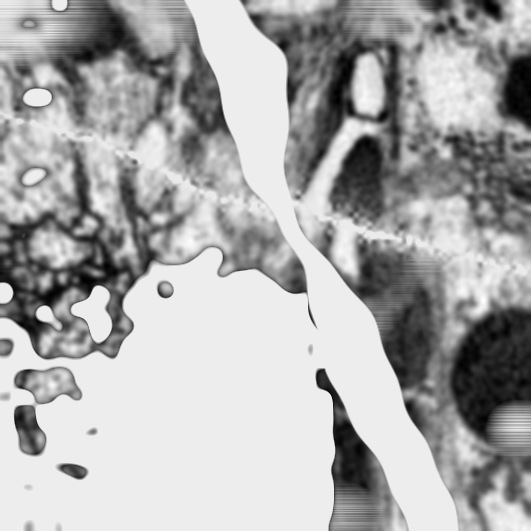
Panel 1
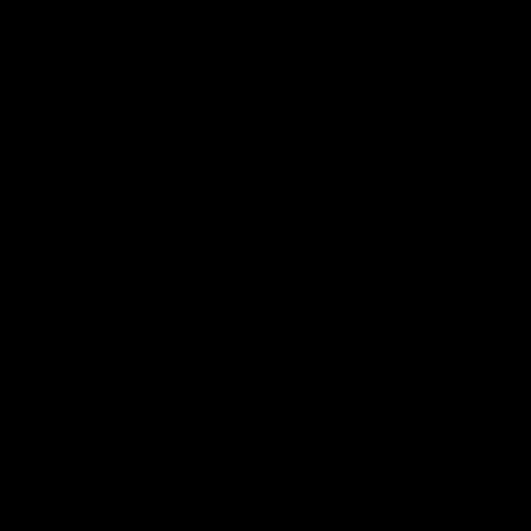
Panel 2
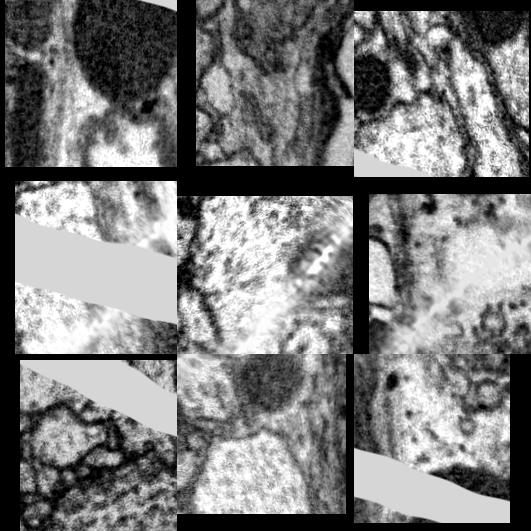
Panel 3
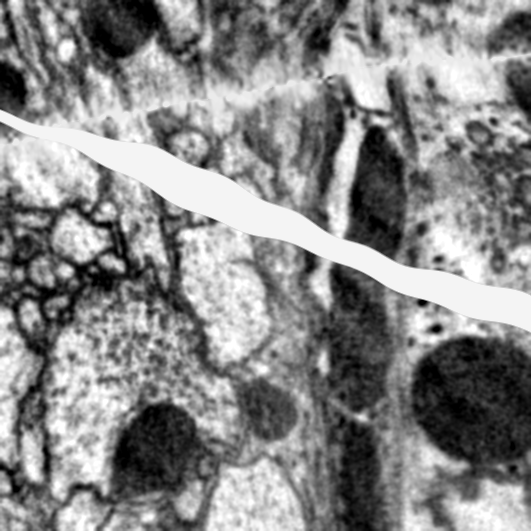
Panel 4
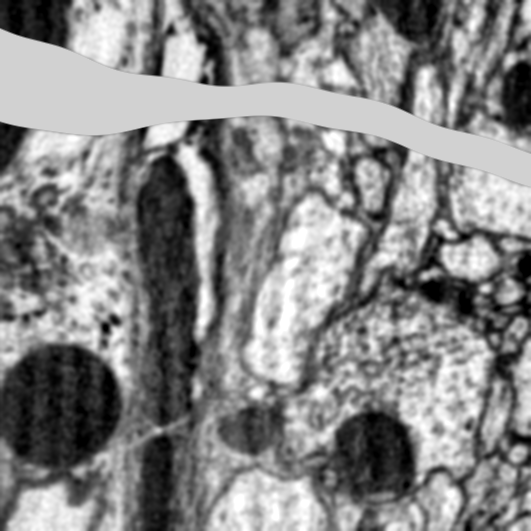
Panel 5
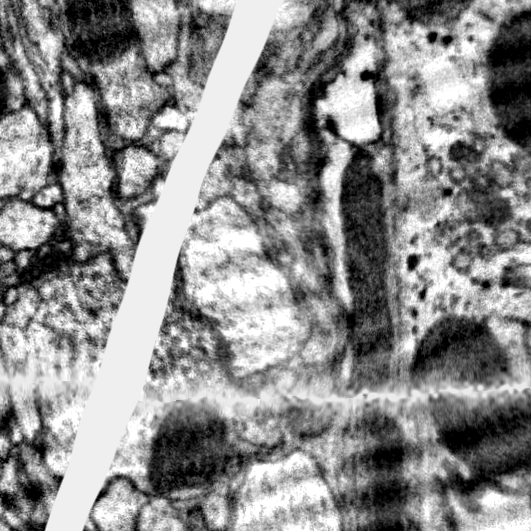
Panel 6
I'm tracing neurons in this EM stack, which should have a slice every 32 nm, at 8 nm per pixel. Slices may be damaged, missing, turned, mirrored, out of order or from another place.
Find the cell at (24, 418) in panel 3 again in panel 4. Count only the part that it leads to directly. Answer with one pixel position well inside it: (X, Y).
(39, 220)

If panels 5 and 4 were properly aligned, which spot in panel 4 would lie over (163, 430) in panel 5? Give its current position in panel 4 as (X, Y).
(355, 417)

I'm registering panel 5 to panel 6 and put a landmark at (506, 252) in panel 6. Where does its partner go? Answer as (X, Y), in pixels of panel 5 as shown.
(3, 289)

